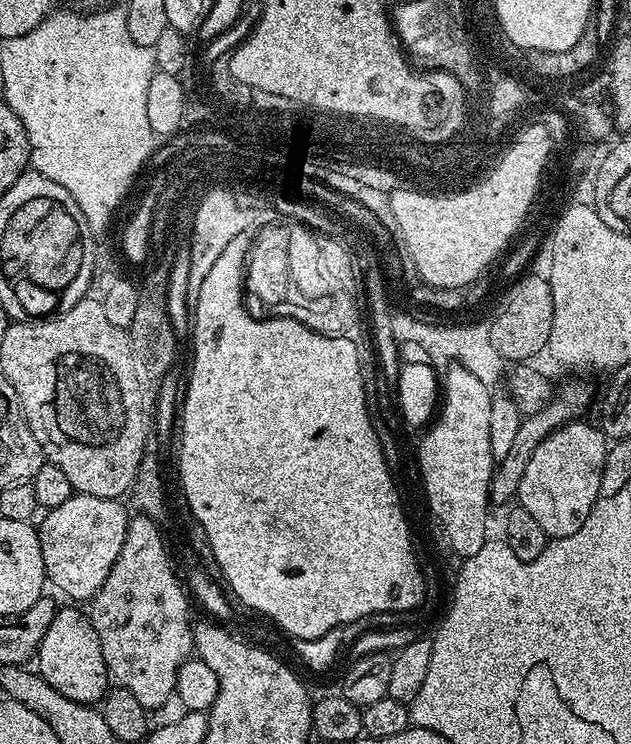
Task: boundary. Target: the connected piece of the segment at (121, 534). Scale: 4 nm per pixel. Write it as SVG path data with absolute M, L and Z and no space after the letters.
M73 494L62 502L62 506L54 506L43 513L44 521L38 524L40 545L42 546L42 562L44 574L49 585L52 584L60 592L69 596L69 601L91 601L98 594L102 582L110 574L114 562L118 562L118 554L122 554L122 542L126 542L126 530L130 519L130 512L120 505L119 499L94 498L90 494Z

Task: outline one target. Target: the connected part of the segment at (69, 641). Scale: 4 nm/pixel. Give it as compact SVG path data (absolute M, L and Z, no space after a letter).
M61 607L56 613L54 622L50 622L50 630L42 638L38 649L38 671L43 680L50 682L58 694L66 694L74 702L82 702L93 706L103 701L110 688L108 667L102 658L102 646L98 642L98 634L94 634L94 626L87 615L79 612L79 607Z

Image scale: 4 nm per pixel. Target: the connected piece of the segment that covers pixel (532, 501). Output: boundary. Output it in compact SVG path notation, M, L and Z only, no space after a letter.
M569 422L554 429L530 454L518 493L519 507L530 510L538 526L549 536L569 536L586 522L590 510L600 499L602 466L609 441L595 423Z

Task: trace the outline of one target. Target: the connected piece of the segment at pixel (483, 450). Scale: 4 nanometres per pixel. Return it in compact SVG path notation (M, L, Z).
M452 362L447 365L449 367L442 372L442 403L438 408L438 415L431 421L430 427L425 431L424 437L420 440L420 480L424 483L424 496L428 499L428 508L436 515L436 520L441 524L442 535L450 542L453 550L463 558L478 554L478 550L482 550L485 540L489 539L488 532L488 508L490 509L490 493L492 491L492 473L494 471L494 461L490 450L490 412L491 402L494 397L494 392L489 385L476 378L470 370L464 368L464 365L457 362Z

